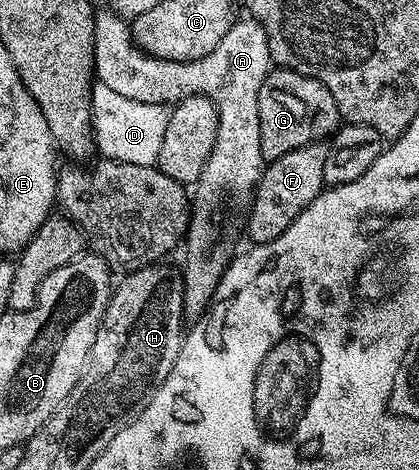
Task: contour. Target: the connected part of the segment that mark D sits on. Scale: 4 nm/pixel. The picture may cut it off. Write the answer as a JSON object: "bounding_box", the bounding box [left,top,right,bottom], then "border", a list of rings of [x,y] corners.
{"bounding_box":[93,83,170,165],"border":[[[97,83],[93,86],[93,143],[96,152],[102,158],[119,163],[139,163],[156,165],[159,159],[159,147],[163,144],[163,135],[167,131],[170,106],[155,103],[139,103],[135,99],[126,99],[111,91],[111,87]]]}

